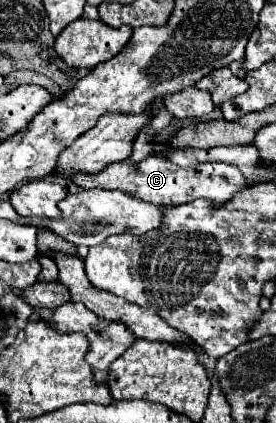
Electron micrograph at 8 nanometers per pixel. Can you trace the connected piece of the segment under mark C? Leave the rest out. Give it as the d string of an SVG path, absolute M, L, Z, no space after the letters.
M160 154L148 156L142 162L116 162L106 166L98 174L72 174L72 180L90 190L90 188L106 188L106 190L122 190L130 192L134 198L158 204L158 206L178 206L194 202L194 198L204 198L212 202L214 208L224 206L230 198L234 198L238 192L248 188L246 178L242 172L228 164L198 164L196 168L180 168L176 164L170 164Z

